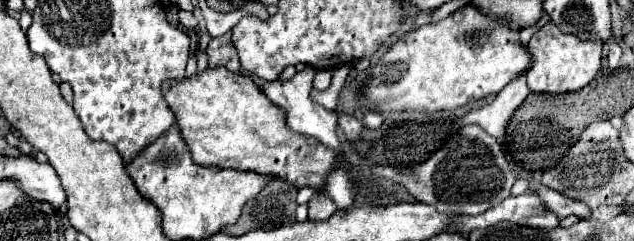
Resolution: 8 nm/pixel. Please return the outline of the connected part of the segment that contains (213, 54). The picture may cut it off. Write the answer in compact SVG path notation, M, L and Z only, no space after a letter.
M226 33L222 37L214 37L206 49L208 53L208 63L210 67L226 67L232 73L240 71L240 63L238 63L238 53L234 51L232 45L232 35Z

